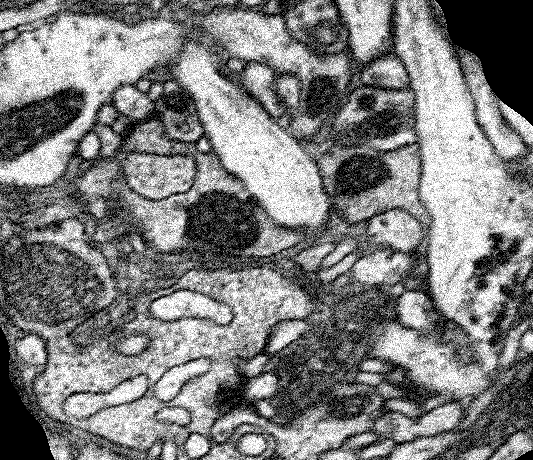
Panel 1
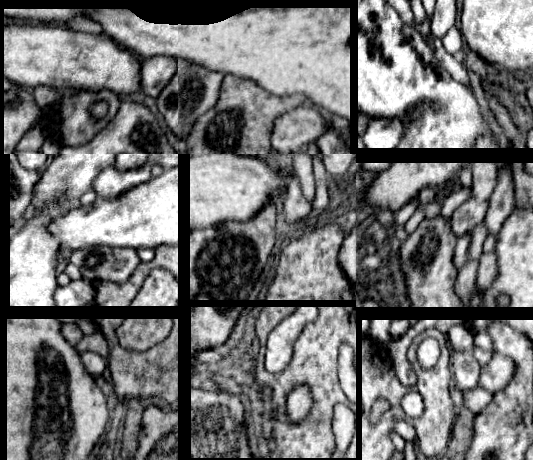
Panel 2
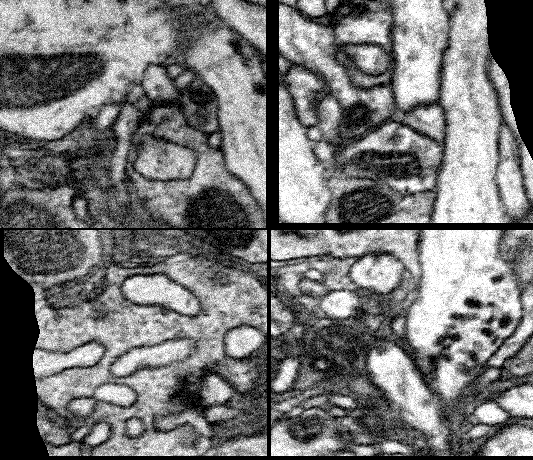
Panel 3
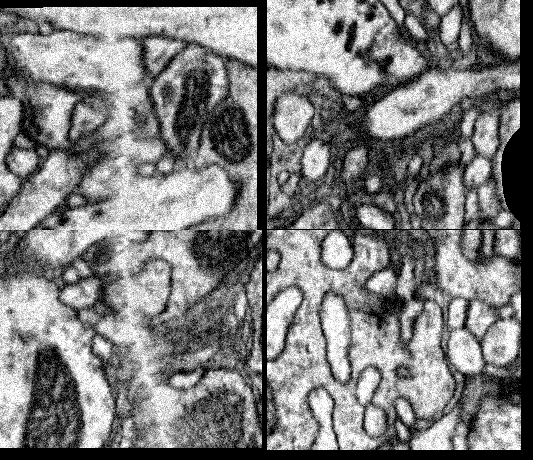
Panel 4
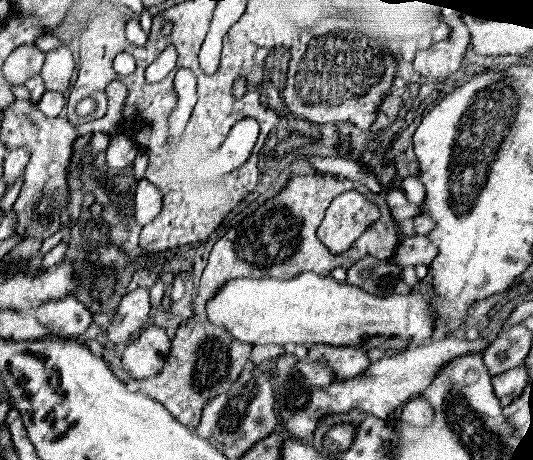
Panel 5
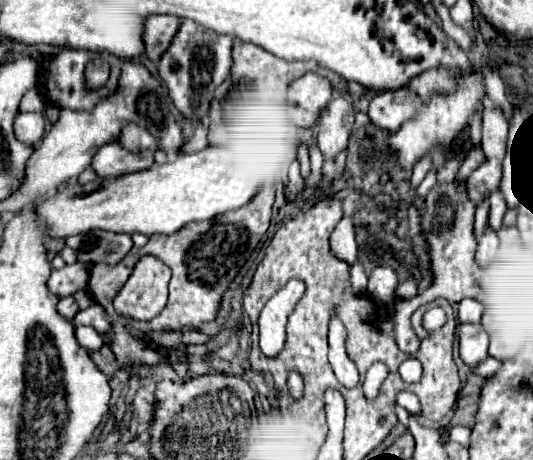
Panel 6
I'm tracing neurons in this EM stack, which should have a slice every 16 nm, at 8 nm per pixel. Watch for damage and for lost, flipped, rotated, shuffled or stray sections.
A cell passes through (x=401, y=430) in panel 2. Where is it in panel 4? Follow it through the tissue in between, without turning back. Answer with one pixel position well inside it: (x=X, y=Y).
(x=404, y=410)

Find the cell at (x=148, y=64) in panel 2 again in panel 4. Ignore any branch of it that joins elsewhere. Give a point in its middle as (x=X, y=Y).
(x=159, y=51)

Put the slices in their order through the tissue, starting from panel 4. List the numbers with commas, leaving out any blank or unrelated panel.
4, 3, 5, 6, 1, 2

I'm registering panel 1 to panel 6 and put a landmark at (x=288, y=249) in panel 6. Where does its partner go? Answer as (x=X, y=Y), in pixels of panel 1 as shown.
(x=254, y=288)

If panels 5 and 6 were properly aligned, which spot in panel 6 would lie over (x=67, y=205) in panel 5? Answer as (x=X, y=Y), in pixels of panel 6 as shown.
(x=423, y=219)

